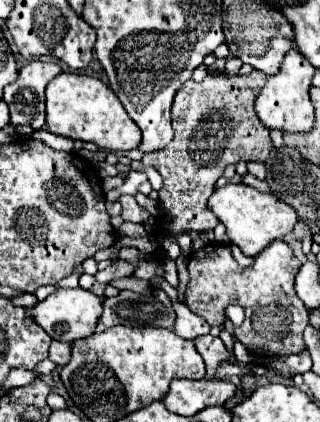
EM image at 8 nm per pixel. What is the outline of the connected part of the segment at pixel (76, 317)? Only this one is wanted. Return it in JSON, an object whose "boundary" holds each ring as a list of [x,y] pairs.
{"boundary":[[[75,287],[75,289],[57,289],[45,301],[37,303],[29,311],[31,311],[31,317],[47,331],[51,339],[71,343],[71,341],[89,337],[95,331],[99,315],[103,313],[103,303],[101,303],[101,297],[97,297],[95,293]]]}

